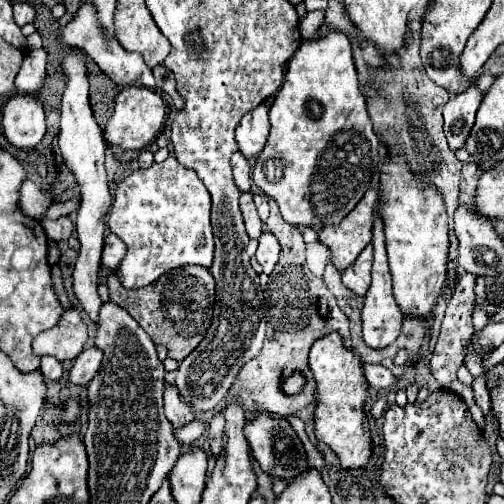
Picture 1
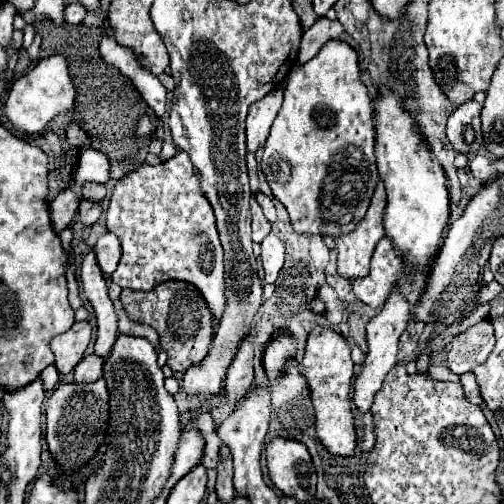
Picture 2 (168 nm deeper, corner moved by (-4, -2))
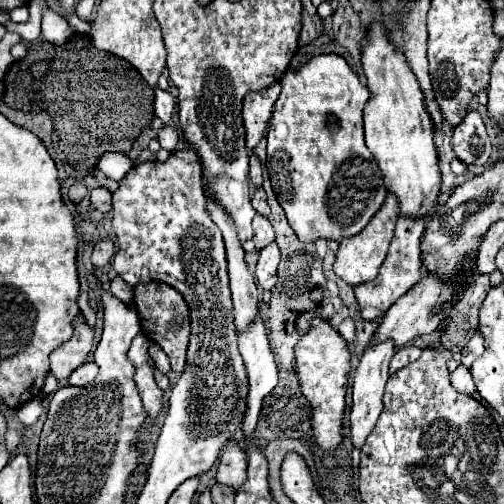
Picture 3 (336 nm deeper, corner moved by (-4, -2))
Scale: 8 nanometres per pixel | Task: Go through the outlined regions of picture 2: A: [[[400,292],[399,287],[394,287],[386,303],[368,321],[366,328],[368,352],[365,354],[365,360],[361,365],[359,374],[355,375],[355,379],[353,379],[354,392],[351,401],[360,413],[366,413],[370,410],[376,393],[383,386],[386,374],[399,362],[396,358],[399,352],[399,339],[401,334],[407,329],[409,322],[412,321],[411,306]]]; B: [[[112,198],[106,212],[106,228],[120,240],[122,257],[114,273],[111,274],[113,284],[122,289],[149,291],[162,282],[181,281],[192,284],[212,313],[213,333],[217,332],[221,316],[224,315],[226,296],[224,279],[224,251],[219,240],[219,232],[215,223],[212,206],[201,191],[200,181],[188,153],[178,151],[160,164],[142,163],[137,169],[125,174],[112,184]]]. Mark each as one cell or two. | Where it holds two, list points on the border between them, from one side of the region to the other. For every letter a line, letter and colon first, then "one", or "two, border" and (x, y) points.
A: one
B: one

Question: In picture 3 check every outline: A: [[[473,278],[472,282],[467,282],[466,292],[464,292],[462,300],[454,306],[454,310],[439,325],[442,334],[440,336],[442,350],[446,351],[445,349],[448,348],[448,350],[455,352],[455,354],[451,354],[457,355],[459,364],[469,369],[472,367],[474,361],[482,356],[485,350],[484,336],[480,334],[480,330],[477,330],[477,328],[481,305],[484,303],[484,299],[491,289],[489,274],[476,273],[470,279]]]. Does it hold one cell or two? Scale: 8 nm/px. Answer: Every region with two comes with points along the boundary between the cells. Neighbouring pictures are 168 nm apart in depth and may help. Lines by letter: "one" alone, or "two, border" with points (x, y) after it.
A: two, border (476, 329), (467, 342), (456, 354)

